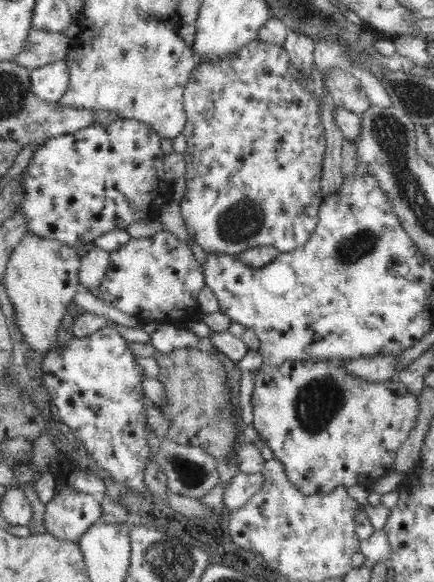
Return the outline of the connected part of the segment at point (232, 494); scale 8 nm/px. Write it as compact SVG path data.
M244 472L237 473L227 484L223 494L223 504L231 511L242 508L251 496L262 488L264 479L261 472L248 474Z

